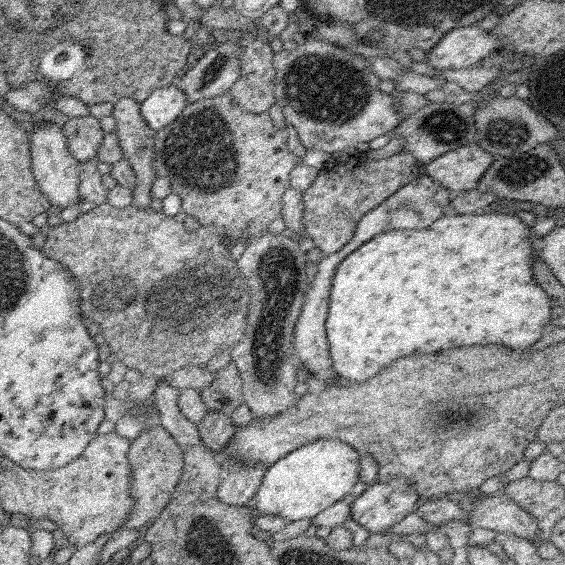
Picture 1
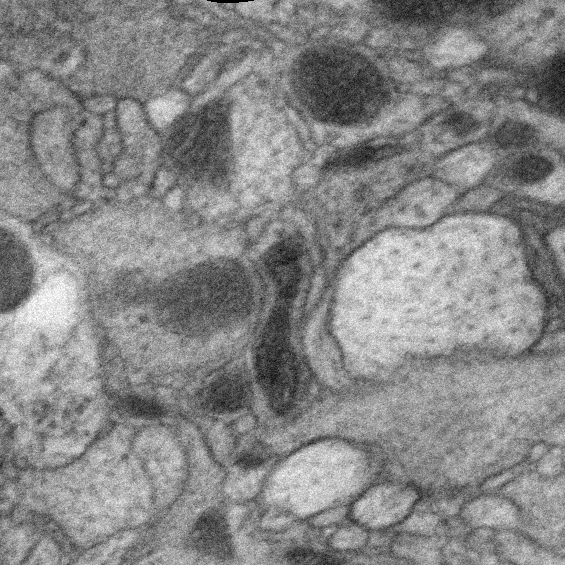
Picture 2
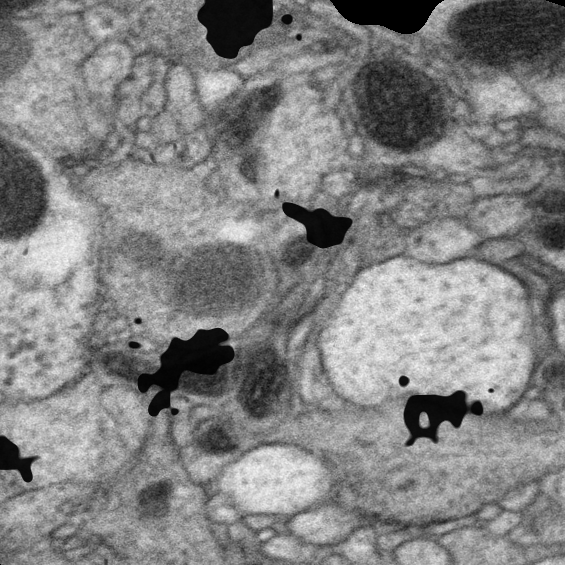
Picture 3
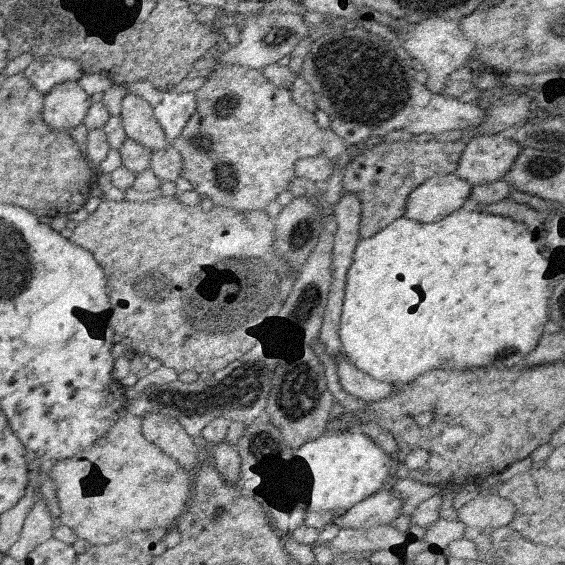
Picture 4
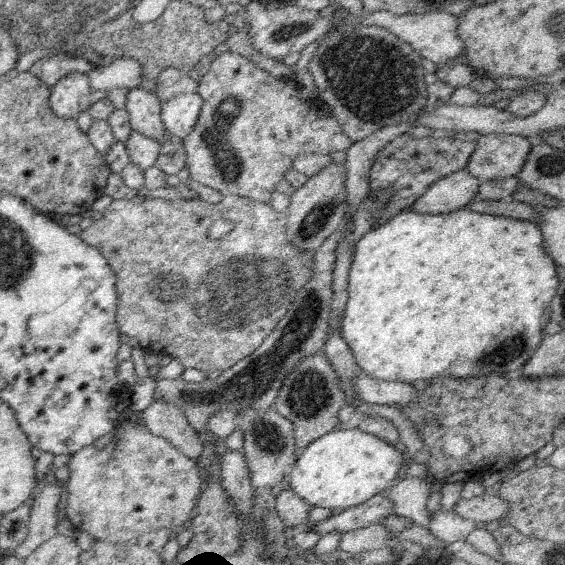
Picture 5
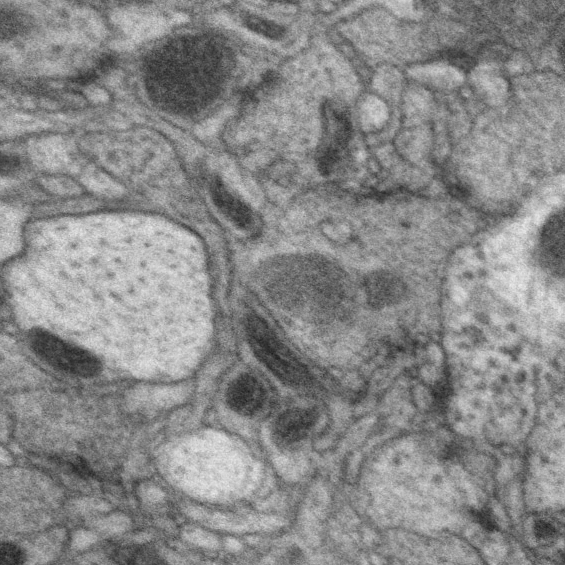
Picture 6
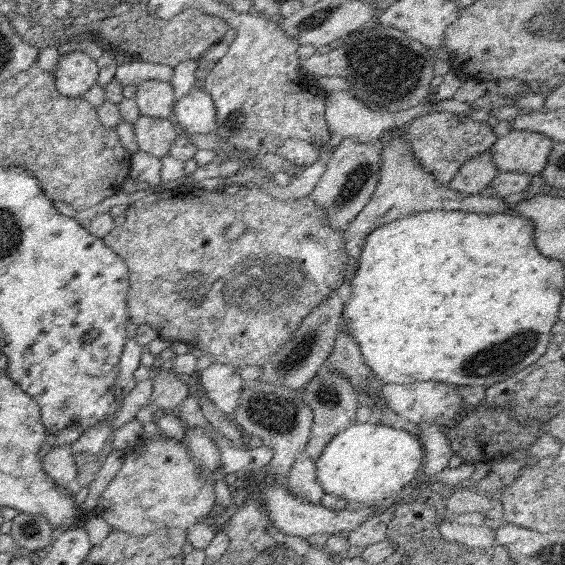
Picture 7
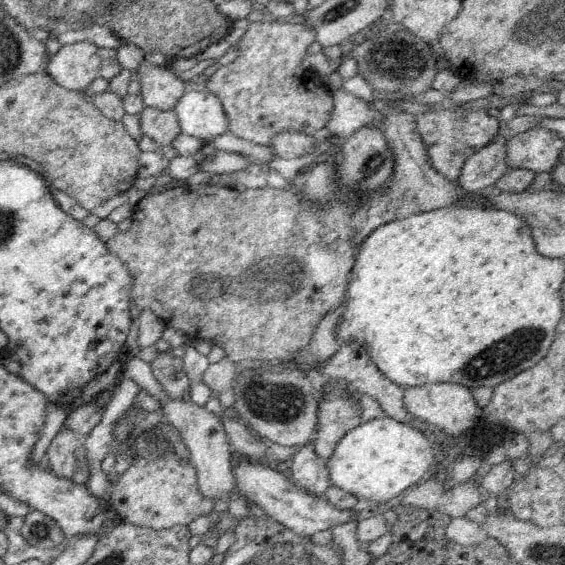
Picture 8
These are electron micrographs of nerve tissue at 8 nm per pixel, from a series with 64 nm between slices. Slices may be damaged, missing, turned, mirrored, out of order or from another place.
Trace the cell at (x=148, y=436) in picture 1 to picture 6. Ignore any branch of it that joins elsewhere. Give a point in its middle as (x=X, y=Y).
(x=395, y=407)

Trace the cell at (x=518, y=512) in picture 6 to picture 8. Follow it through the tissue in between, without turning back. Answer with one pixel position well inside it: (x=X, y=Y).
(x=61, y=453)

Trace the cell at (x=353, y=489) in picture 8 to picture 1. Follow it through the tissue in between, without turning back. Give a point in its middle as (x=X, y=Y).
(x=319, y=475)

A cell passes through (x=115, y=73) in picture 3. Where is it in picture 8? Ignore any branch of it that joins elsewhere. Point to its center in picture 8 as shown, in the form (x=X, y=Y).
(x=76, y=67)

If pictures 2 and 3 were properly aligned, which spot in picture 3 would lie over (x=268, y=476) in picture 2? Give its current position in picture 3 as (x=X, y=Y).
(x=219, y=466)

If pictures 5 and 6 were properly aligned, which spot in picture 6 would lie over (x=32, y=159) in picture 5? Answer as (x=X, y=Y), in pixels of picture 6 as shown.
(x=532, y=159)

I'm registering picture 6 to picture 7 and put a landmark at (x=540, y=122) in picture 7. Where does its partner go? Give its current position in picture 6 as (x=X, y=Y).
(x=24, y=122)

